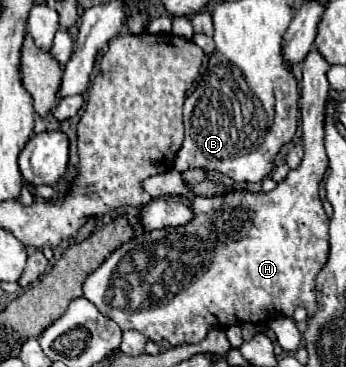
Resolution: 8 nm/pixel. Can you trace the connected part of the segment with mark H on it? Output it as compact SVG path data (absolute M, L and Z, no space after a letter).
M311 49L303 61L301 81L301 131L303 131L303 161L297 169L269 193L231 191L219 197L193 195L181 179L181 173L171 169L143 181L145 191L185 193L191 199L195 213L187 227L165 227L161 231L147 231L123 243L113 255L93 271L83 283L83 297L87 297L99 313L115 321L121 331L139 331L151 341L169 341L171 345L199 343L213 327L229 327L235 323L267 323L269 317L293 317L297 305L303 305L309 317L317 309L315 275L327 261L329 253L329 217L319 201L319 183L327 171L327 153L323 145L325 109L327 109L327 73L329 63Z

